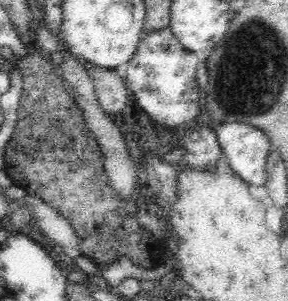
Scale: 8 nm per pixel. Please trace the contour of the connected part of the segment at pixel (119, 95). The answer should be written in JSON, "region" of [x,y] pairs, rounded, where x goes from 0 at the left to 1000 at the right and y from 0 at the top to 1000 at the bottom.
{"region":[[[295,209],[309,252],[323,262],[330,306],[358,372],[406,375],[441,352],[448,309],[424,262],[399,233],[351,229]]]}

